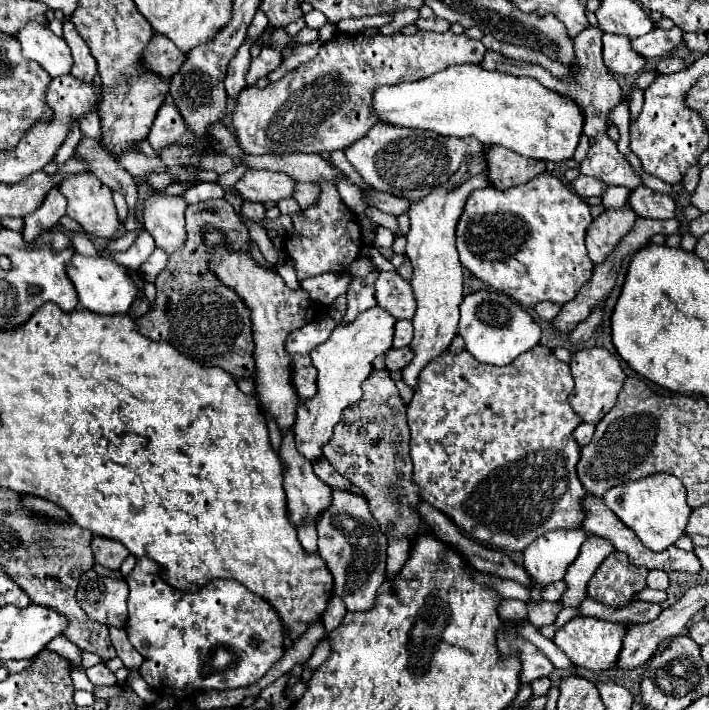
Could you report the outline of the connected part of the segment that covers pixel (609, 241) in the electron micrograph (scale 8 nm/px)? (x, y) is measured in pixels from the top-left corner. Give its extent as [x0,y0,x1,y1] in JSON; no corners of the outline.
[586,206,636,266]

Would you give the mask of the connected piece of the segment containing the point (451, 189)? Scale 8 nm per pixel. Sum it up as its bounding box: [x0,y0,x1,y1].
[402,170,488,390]

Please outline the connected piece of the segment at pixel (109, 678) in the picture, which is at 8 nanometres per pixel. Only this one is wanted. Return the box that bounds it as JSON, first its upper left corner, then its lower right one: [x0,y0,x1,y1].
[86,662,118,686]

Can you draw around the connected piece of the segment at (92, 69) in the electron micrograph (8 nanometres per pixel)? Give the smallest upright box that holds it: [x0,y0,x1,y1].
[64,20,96,82]

